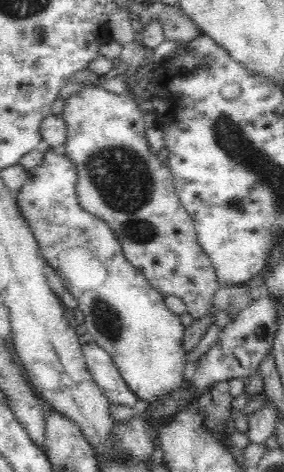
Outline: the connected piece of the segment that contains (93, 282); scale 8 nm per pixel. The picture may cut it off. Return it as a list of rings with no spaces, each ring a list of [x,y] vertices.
[[[46,147],[42,162],[28,170],[27,181],[16,194],[17,205],[35,234],[38,248],[41,249],[39,254],[58,273],[67,291],[79,303],[78,309],[83,312],[87,333],[111,355],[129,389],[135,393],[137,400],[145,401],[146,408],[151,410],[161,404],[167,393],[180,389],[190,379],[184,370],[186,350],[182,347],[182,338],[185,326],[179,315],[167,309],[164,294],[153,288],[146,276],[131,266],[109,225],[79,206],[75,194],[77,178],[75,165],[67,155],[57,154]]]

